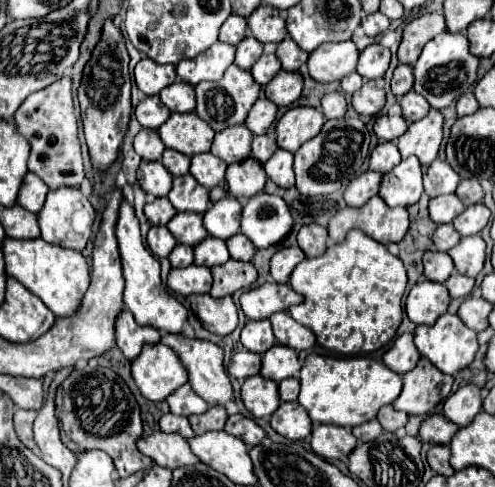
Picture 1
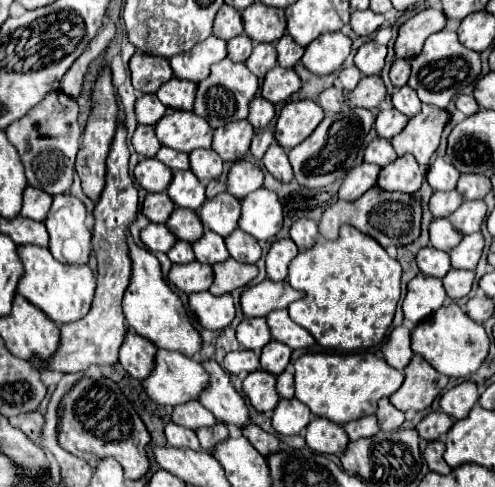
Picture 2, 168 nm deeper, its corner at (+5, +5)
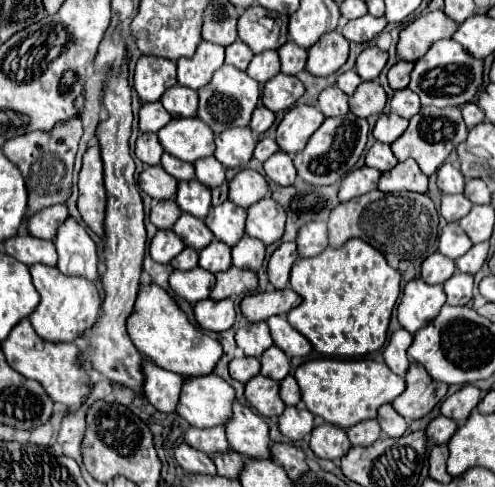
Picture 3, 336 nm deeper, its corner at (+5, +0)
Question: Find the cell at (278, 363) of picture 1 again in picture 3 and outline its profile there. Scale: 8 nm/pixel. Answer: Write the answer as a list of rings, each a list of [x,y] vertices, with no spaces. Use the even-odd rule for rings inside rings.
[[[272,345],[266,353],[262,353],[260,363],[262,363],[262,371],[260,373],[264,377],[274,379],[274,381],[282,381],[290,373],[288,355],[284,355],[280,349],[276,349],[276,345]]]

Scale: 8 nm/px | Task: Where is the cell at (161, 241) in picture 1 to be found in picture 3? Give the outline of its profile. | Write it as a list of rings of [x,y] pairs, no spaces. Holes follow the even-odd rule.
[[[156,231],[148,251],[154,261],[170,263],[182,249],[184,249],[184,243],[180,241],[180,237],[176,237],[174,231]]]

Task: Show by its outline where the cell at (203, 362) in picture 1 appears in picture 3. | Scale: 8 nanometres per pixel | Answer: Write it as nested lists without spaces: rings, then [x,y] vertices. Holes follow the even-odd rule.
[[[240,401],[232,403],[232,417],[226,421],[226,439],[234,451],[246,457],[270,457],[266,421]]]

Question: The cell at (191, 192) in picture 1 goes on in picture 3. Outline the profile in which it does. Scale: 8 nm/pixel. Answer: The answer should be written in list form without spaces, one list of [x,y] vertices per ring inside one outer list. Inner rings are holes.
[[[196,179],[180,181],[174,201],[178,203],[178,207],[184,213],[190,213],[198,219],[204,219],[206,213],[210,211],[210,189]]]

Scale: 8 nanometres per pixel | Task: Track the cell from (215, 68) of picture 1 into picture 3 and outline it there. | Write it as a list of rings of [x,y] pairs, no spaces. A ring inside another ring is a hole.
[[[202,41],[188,59],[178,59],[178,83],[190,89],[204,87],[214,71],[224,65],[224,47]]]

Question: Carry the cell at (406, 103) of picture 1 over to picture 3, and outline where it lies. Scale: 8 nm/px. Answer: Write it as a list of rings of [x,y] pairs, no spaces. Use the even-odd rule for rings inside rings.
[[[402,89],[402,91],[394,93],[394,97],[390,99],[390,107],[400,117],[410,119],[410,117],[414,117],[420,111],[420,99],[418,99],[418,95],[414,91]]]

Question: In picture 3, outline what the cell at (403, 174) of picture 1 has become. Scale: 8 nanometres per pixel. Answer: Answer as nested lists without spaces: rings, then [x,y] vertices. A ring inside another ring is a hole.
[[[406,159],[406,161],[398,163],[394,169],[382,173],[378,189],[384,193],[394,193],[394,191],[426,193],[428,177],[420,171],[420,167],[414,159]]]

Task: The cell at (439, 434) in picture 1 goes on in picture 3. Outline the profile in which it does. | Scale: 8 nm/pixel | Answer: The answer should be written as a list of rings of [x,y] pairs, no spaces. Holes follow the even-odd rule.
[[[440,415],[440,417],[436,417],[436,419],[430,421],[430,425],[426,429],[426,437],[434,445],[444,445],[444,443],[450,441],[450,437],[454,435],[456,429],[458,429],[458,423],[456,421]]]

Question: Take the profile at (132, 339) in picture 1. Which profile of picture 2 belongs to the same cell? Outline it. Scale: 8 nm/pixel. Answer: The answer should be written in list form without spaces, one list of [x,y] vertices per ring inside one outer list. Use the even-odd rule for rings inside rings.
[[[128,332],[124,338],[124,344],[120,348],[120,364],[124,370],[138,382],[146,380],[152,374],[156,360],[156,346],[152,342],[136,336],[134,332]]]

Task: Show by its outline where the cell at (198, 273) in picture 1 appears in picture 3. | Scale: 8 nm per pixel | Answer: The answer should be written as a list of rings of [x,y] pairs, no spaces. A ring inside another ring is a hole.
[[[202,267],[190,271],[174,271],[170,275],[170,287],[178,297],[186,299],[188,303],[208,299],[212,285],[214,285],[214,275]]]

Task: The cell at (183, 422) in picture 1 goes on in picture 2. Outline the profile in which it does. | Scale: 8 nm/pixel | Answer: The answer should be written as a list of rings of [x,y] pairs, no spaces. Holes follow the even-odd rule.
[[[168,422],[166,424],[166,438],[168,438],[168,446],[174,446],[174,448],[190,448],[190,450],[200,450],[200,444],[198,444],[198,438],[196,438],[196,432],[188,430],[188,428],[182,428],[174,422]]]

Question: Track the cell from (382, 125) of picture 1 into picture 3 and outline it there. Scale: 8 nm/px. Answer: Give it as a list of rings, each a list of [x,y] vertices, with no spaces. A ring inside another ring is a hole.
[[[382,113],[374,125],[374,137],[382,143],[394,143],[408,127],[406,119],[400,119],[396,113]]]

